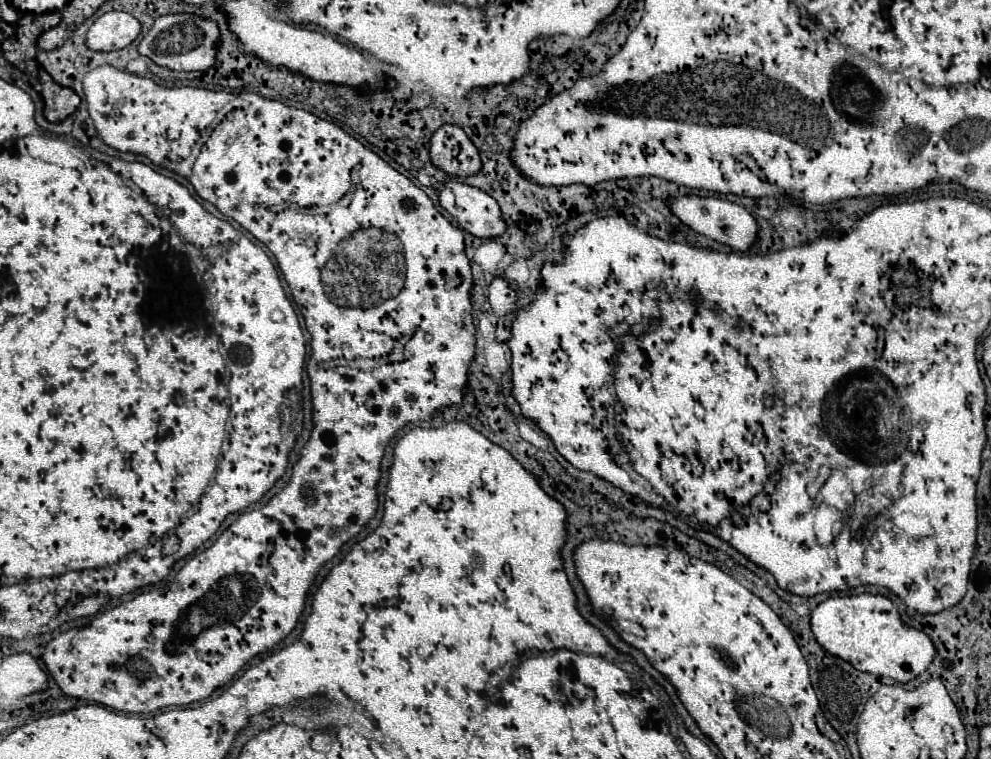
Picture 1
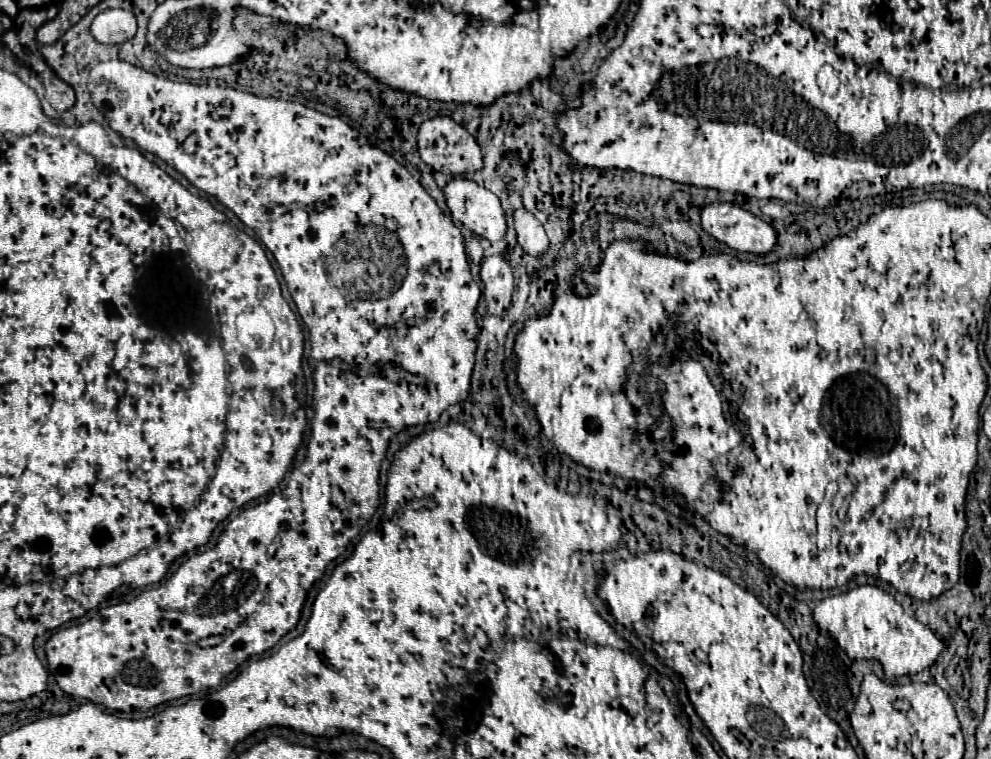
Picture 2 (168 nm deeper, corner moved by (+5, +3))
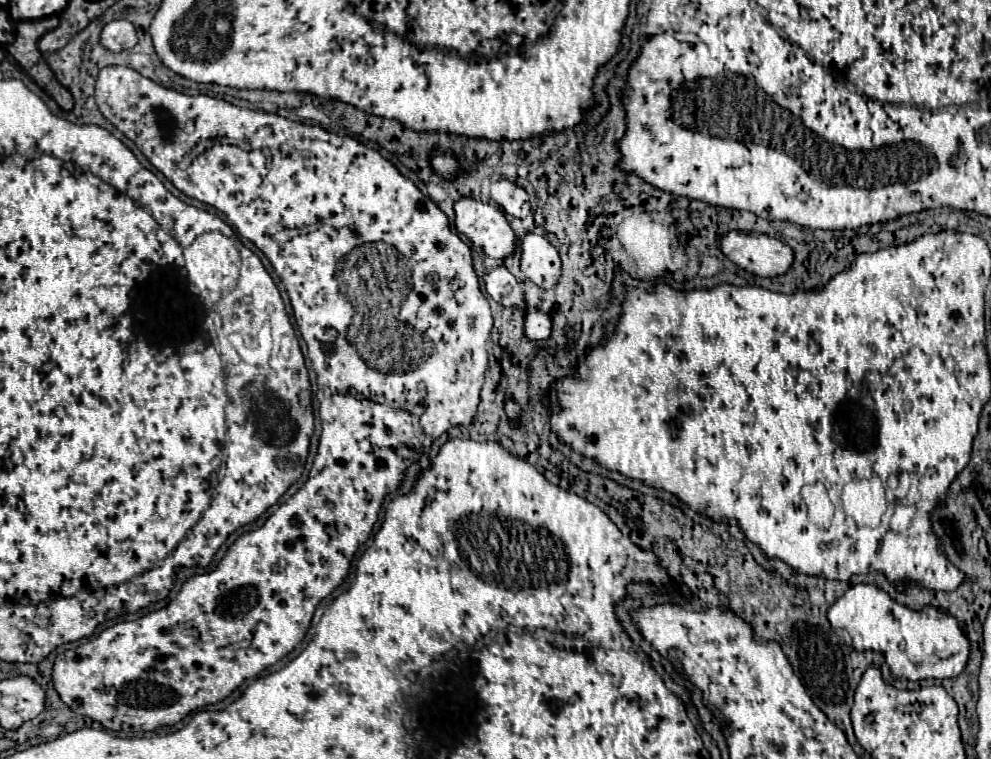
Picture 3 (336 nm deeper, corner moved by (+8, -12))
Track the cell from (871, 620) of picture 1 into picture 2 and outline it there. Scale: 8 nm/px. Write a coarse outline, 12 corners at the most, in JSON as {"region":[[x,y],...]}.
{"region":[[869,584],[821,600],[819,632],[885,678],[929,668],[945,648]]}

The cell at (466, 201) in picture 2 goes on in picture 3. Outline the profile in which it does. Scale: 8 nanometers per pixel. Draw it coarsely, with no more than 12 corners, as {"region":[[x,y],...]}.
{"region":[[462,197],[456,229],[492,259],[516,249],[500,207]]}

